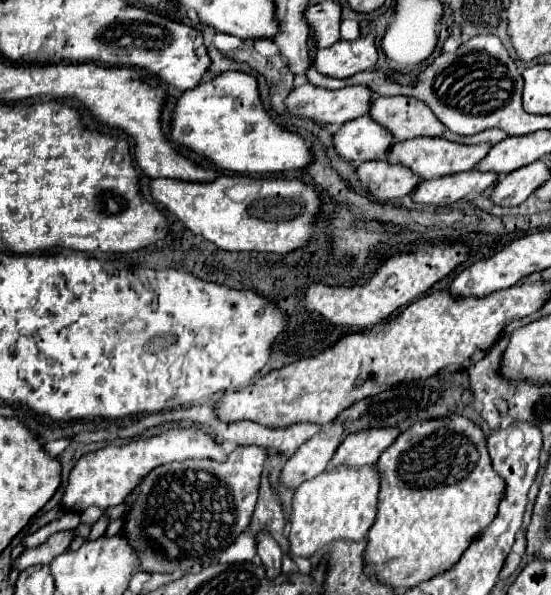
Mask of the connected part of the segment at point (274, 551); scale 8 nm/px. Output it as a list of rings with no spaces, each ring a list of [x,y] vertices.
[[[259,534],[257,556],[261,558],[269,578],[275,578],[275,576],[281,574],[281,556],[283,556],[283,552],[281,552],[279,544],[271,538],[271,534]]]

